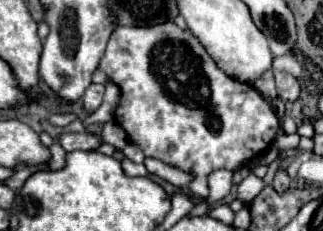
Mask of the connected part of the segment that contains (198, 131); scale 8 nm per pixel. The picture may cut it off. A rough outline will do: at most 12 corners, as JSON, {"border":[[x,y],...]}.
{"border":[[172,20],[118,26],[100,60],[146,156],[198,176],[280,128]]}

